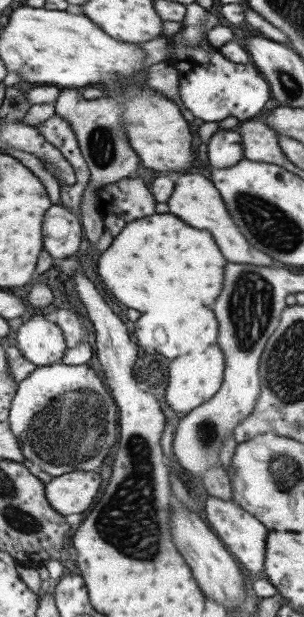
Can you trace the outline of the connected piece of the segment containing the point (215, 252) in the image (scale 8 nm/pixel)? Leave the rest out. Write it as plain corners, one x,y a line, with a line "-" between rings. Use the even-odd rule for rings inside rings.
171,212
155,214
145,219
128,223
117,234
117,239
113,245
101,255
99,259
99,275
107,283
109,291
121,301
126,307
139,309
141,313
159,309
167,303
181,301
181,299
195,299
203,305
213,305
215,299
223,291
225,283
225,265
227,259
219,251
215,237
209,231
199,231
179,217
175,217

